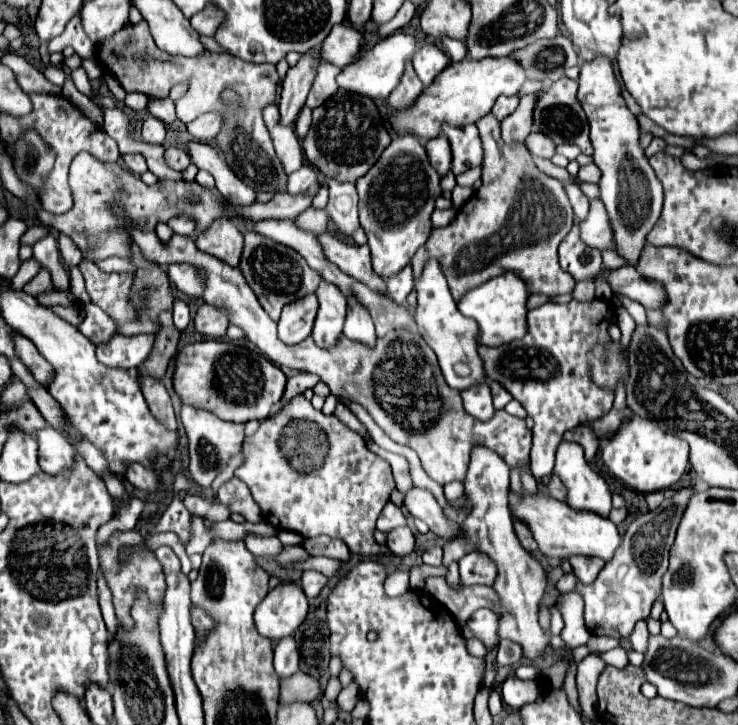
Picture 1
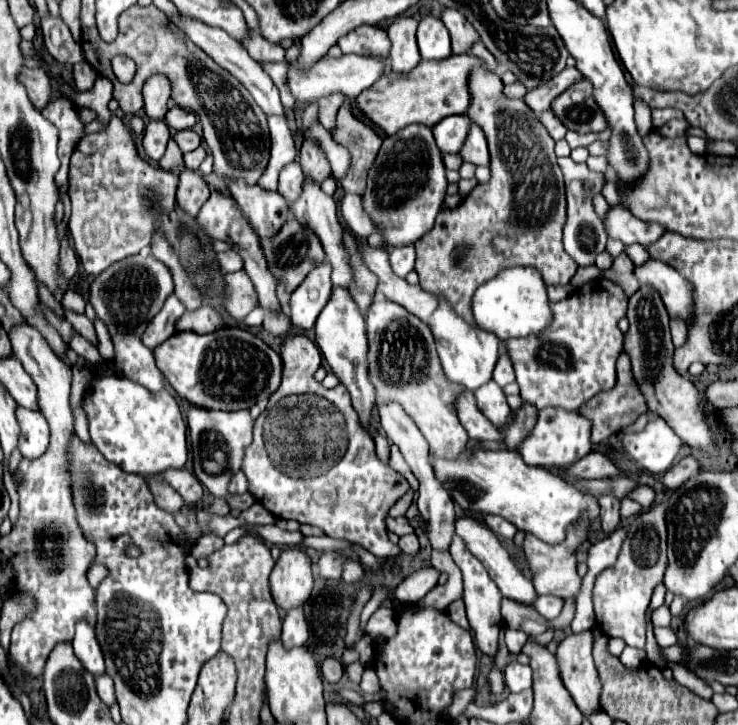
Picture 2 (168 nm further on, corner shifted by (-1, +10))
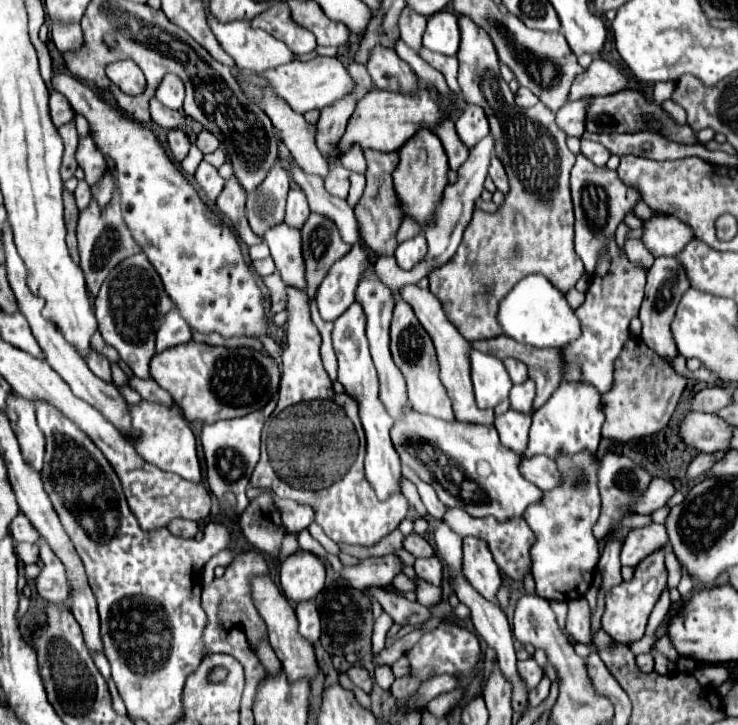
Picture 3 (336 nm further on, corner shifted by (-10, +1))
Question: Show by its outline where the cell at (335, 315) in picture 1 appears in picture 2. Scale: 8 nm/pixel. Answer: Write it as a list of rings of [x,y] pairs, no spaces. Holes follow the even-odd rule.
[[[341,286],[333,288],[331,300],[321,310],[317,322],[315,322],[315,342],[325,356],[325,362],[329,364],[331,372],[339,378],[339,382],[349,390],[353,408],[359,414],[359,424],[365,432],[371,430],[373,420],[371,414],[375,410],[375,386],[369,380],[369,368],[367,368],[367,336],[365,336],[365,320],[361,312],[357,310],[357,304],[349,296],[349,292]]]

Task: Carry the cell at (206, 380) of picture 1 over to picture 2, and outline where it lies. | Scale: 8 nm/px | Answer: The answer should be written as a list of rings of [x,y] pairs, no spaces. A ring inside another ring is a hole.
[[[227,326],[211,334],[197,334],[191,330],[177,332],[163,344],[159,344],[155,350],[157,368],[163,372],[165,380],[173,386],[177,396],[181,400],[187,400],[193,406],[207,408],[207,410],[247,410],[257,400],[269,398],[279,382],[281,382],[281,358],[277,352],[273,352],[259,336],[251,334],[247,328],[241,326]]]

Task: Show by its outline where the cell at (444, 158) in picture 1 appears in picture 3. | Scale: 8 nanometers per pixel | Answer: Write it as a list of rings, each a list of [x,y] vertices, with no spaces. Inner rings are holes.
[[[468,105],[462,115],[456,119],[456,131],[460,141],[472,149],[474,143],[478,143],[480,139],[484,139],[490,129],[488,129],[488,119],[484,115],[484,111],[476,105]]]

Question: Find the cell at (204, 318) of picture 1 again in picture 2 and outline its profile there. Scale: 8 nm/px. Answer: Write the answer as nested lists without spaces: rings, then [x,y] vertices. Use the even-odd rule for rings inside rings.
[[[245,270],[233,272],[225,276],[227,292],[225,292],[225,304],[223,308],[239,322],[245,320],[245,316],[257,306],[257,292],[253,282],[249,280]]]

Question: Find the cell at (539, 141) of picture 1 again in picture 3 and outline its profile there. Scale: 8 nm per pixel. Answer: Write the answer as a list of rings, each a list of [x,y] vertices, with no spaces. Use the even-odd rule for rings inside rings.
[[[586,99],[566,103],[558,113],[556,113],[556,123],[562,127],[562,131],[568,137],[582,137],[584,133],[584,115],[586,115]]]

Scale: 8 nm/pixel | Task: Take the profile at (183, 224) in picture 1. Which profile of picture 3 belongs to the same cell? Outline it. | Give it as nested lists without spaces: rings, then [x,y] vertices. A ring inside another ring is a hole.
[[[202,161],[202,163],[200,163],[200,167],[196,169],[194,179],[196,179],[198,187],[204,191],[206,199],[208,199],[208,201],[212,201],[212,203],[218,199],[218,195],[220,195],[220,193],[222,193],[222,189],[224,189],[224,179],[218,175],[216,167],[208,165],[206,161]]]

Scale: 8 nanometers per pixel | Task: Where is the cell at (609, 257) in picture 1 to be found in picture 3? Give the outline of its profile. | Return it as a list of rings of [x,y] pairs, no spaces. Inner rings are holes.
[[[658,257],[654,261],[654,265],[648,271],[648,281],[646,281],[646,295],[640,307],[640,321],[642,321],[642,335],[640,339],[664,361],[672,361],[678,357],[678,349],[670,331],[672,319],[674,319],[674,311],[680,303],[680,297],[684,295],[684,291],[690,287],[688,277],[684,275],[682,267],[678,265],[678,261],[674,257]]]

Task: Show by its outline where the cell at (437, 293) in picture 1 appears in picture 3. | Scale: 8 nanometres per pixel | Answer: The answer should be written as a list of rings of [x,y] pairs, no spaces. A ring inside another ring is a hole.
[[[470,349],[470,377],[480,409],[496,407],[512,389],[512,381],[504,363],[498,357],[478,349]]]

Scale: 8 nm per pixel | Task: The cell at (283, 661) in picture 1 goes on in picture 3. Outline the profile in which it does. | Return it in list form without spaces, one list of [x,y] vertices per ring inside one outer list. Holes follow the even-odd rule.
[[[302,601],[296,605],[296,617],[298,617],[298,633],[310,641],[316,643],[320,637],[320,617],[314,601]]]

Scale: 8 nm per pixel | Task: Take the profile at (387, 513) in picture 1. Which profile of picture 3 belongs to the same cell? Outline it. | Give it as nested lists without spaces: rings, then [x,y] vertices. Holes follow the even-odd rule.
[[[416,533],[404,537],[404,549],[410,551],[414,557],[432,557],[434,555],[434,549],[430,547],[430,543]]]

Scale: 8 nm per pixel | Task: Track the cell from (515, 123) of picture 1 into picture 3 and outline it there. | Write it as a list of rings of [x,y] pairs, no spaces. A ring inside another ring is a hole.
[[[594,57],[590,67],[582,75],[578,75],[578,79],[574,79],[568,101],[610,95],[622,91],[624,87],[626,87],[626,77],[608,61]]]

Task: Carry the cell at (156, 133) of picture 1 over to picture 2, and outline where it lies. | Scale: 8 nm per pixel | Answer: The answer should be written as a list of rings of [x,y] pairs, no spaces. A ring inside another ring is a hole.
[[[153,74],[143,84],[143,100],[145,100],[145,114],[151,120],[163,120],[165,110],[169,108],[171,100],[171,82],[165,74]]]

